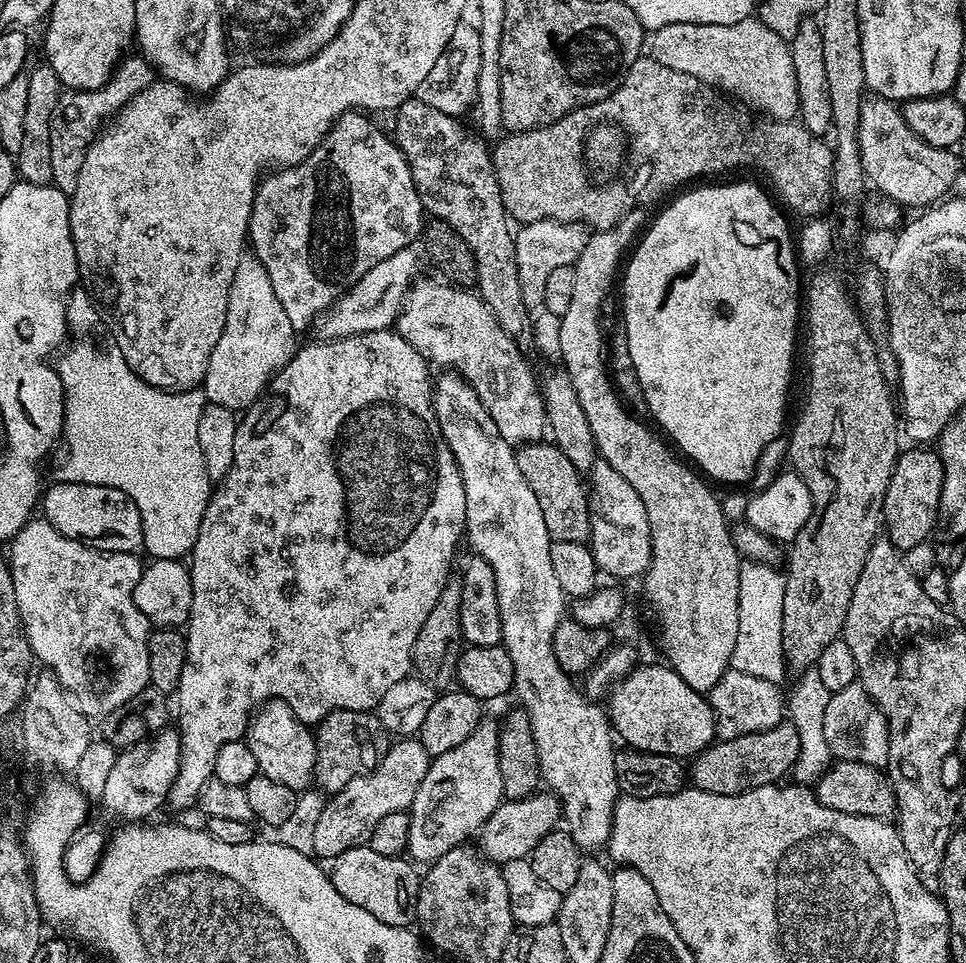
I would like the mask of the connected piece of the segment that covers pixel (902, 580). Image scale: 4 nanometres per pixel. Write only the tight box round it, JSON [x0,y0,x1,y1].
[842,538,926,654]

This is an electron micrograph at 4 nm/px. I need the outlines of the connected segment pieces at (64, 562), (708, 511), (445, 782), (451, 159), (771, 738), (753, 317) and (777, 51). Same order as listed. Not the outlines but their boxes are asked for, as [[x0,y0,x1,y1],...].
[[7,518,150,718],[559,207,742,694],[407,719,505,866],[394,98,534,342],[691,718,799,796],[622,182,802,484],[650,18,799,120]]

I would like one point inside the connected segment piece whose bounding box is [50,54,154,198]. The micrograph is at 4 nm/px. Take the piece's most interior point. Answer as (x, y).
(75, 123)

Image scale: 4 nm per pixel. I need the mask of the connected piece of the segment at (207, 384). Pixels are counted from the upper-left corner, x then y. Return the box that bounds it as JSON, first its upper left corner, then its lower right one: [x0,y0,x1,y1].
[202,254,298,410]

